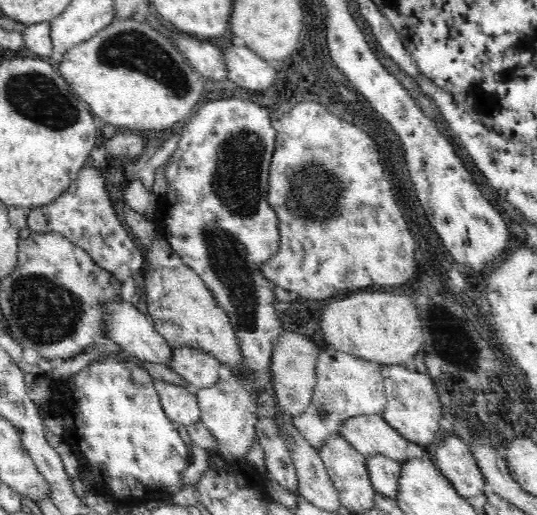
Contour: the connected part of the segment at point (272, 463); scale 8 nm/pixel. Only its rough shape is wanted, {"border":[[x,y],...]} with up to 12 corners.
{"border":[[276,405],[262,407],[255,435],[266,479],[298,488],[294,464],[273,424]]}

